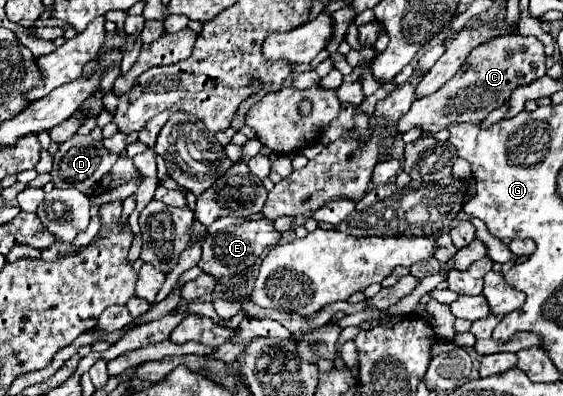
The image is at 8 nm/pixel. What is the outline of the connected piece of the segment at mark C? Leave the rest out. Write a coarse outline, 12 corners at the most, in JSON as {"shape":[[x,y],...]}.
{"shape":[[534,36],[498,38],[396,132],[480,124],[546,74]]}

